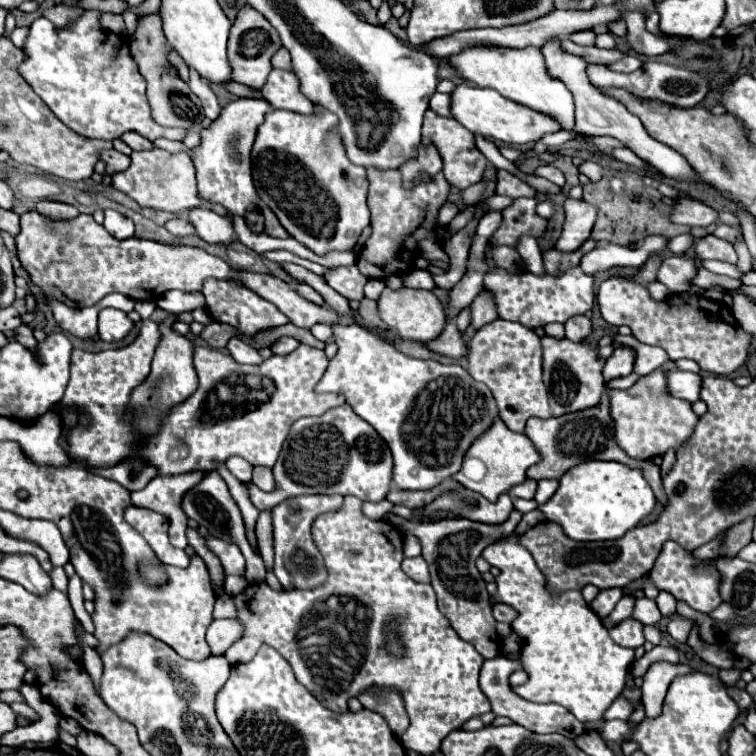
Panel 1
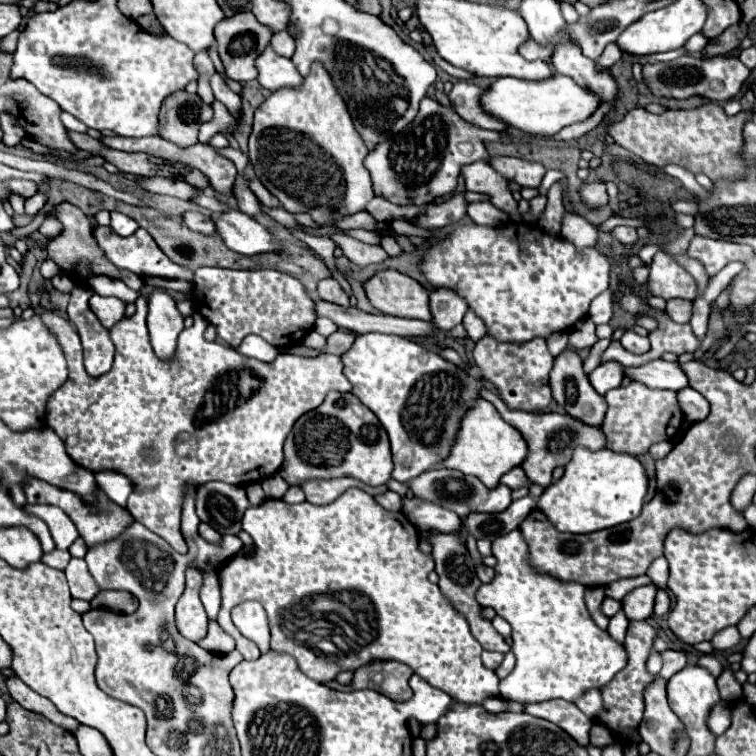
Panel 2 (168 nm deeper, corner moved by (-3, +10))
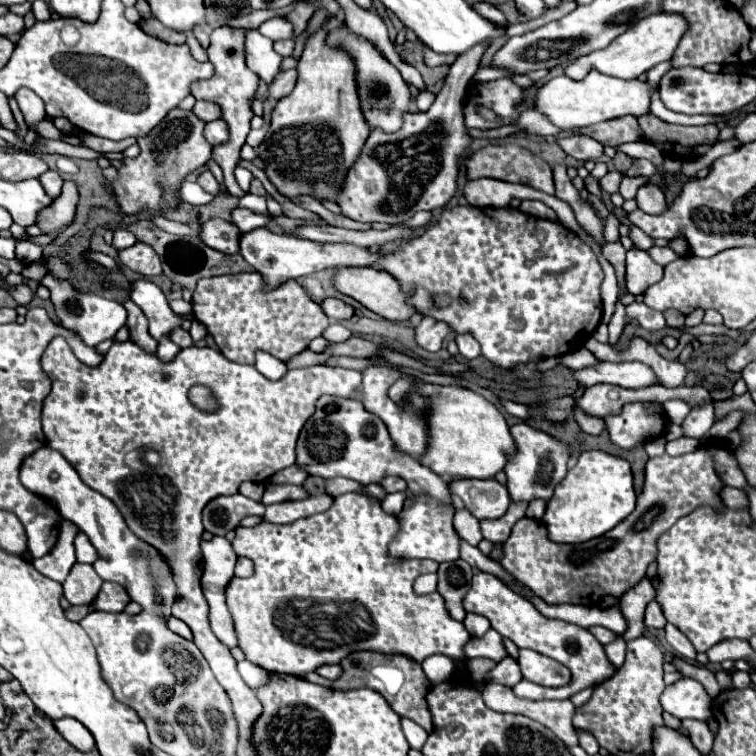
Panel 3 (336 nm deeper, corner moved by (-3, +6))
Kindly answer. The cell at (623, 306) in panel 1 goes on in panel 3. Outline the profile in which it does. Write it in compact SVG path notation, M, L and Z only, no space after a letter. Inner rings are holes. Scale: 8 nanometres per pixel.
M585 346L577 348L575 352L565 354L565 356L559 360L561 366L571 368L571 370L579 370L579 368L583 368L583 366L593 366L595 362L597 362L595 356L591 356L591 352L589 352Z

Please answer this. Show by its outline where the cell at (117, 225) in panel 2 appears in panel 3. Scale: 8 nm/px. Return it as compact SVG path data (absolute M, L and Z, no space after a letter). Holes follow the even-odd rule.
M117 228L117 230L115 230L115 238L113 238L113 248L115 248L115 250L129 248L129 246L133 246L135 242L137 242L135 234L129 232L127 228Z

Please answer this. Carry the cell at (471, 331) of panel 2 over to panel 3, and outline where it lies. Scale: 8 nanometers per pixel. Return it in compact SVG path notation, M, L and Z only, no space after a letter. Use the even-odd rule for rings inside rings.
M455 336L455 342L457 342L457 346L459 346L461 356L465 356L467 360L473 360L473 358L477 358L477 356L481 354L479 344L477 344L475 338L471 338L471 336Z

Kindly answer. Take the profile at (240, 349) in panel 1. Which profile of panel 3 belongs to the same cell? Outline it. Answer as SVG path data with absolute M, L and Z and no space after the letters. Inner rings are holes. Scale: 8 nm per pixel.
M257 352L257 364L255 368L269 380L281 380L283 374L287 374L287 366L285 362L277 360L275 356L267 354L267 352Z

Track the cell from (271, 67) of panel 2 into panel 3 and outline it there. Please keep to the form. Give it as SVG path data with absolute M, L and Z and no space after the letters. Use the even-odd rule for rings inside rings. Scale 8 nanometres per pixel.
M245 30L245 60L247 66L269 84L279 72L283 58L273 50L273 40L265 38L259 30Z

